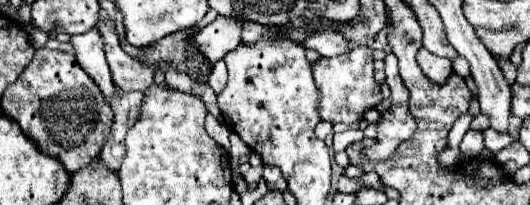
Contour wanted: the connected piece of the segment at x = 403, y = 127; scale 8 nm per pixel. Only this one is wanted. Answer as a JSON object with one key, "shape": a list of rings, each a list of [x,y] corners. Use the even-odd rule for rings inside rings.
{"shape":[[[388,54],[384,58],[384,72],[386,72],[386,84],[392,90],[392,106],[382,114],[382,120],[378,122],[378,142],[366,150],[368,160],[388,160],[396,146],[412,136],[416,130],[416,120],[409,111],[408,88],[402,82],[402,76],[398,72],[398,58],[394,54]]]}

